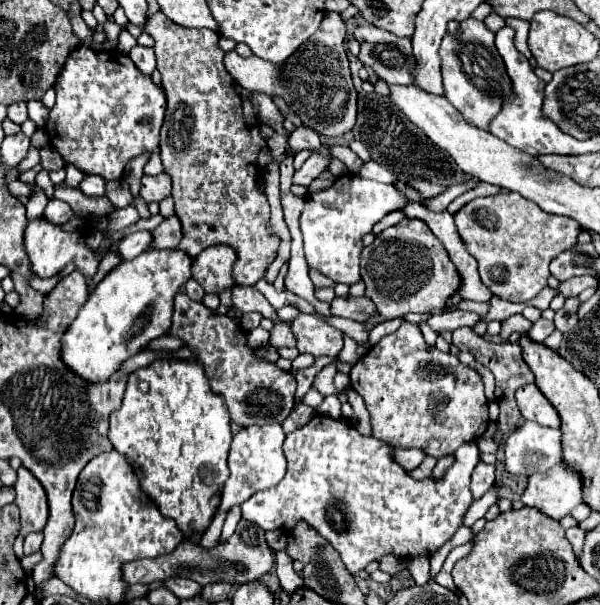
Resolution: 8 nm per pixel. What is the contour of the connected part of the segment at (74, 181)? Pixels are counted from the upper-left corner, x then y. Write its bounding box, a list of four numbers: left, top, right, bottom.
[62,165,84,189]

